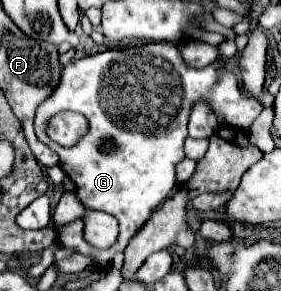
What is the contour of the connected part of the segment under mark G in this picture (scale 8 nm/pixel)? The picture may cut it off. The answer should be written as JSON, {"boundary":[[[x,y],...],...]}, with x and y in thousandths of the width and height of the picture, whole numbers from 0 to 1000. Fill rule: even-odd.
{"boundary":[[[534,144],[534,151],[463,158],[434,172],[377,172],[335,192],[263,206],[242,227],[228,227],[228,261],[214,268],[214,296],[199,302],[199,316],[185,316],[185,330],[164,351],[142,357],[128,385],[128,467],[214,536],[214,570],[270,632],[270,674],[292,694],[292,708],[320,722],[384,729],[427,770],[420,825],[377,859],[335,852],[299,825],[299,756],[270,756],[228,777],[228,797],[214,804],[221,838],[235,852],[263,852],[299,880],[327,880],[327,914],[306,935],[384,921],[406,873],[448,859],[463,818],[498,790],[505,770],[534,749],[534,735],[562,715],[562,701],[584,694],[612,660],[612,646],[626,639],[626,612],[619,612],[626,564],[662,543],[655,481],[633,481],[633,419],[669,419],[683,364],[712,344],[726,344],[747,364],[783,433],[804,426],[819,440],[854,440],[854,447],[883,447],[904,405],[940,371],[911,337],[883,330],[861,309],[847,268],[819,241],[783,227],[783,206],[754,213],[719,241],[690,241],[655,220],[626,151],[612,144]],[[228,378],[285,385],[320,419],[320,454],[263,509],[228,509],[164,460],[174,409]]]}

